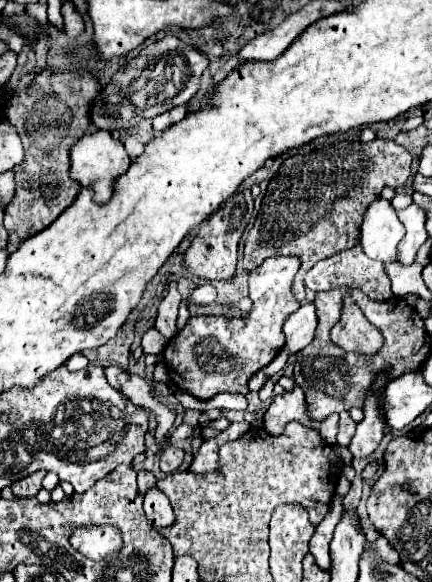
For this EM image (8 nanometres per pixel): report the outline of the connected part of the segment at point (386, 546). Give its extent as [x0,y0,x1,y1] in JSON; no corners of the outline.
[368,535,400,565]

